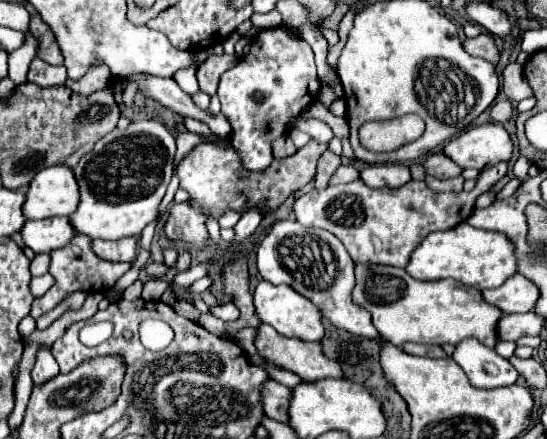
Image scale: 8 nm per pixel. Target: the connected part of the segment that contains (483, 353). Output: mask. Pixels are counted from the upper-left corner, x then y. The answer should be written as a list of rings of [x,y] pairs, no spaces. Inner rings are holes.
[[[478,339],[460,341],[452,359],[464,369],[470,383],[478,389],[514,385],[518,379],[518,371],[510,365],[510,361],[500,357],[494,349],[484,347]]]

